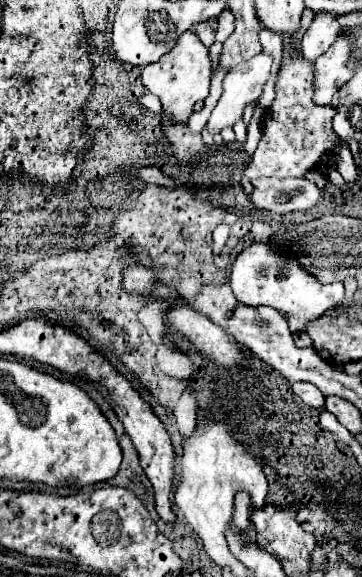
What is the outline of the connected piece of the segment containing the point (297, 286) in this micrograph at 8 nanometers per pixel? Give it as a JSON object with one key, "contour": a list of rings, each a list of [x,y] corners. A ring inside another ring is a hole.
{"contour":[[[270,240],[254,242],[244,248],[230,272],[230,286],[236,300],[244,306],[272,306],[276,308],[286,320],[290,332],[304,332],[308,322],[324,316],[326,310],[336,306],[344,298],[344,284],[322,284],[314,274],[306,272],[298,262],[298,250],[274,246]]]}

